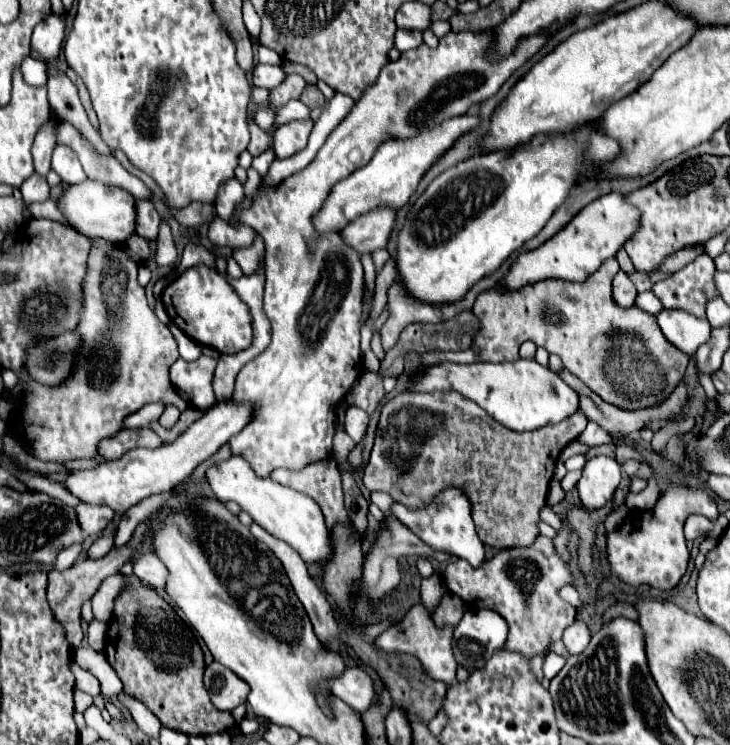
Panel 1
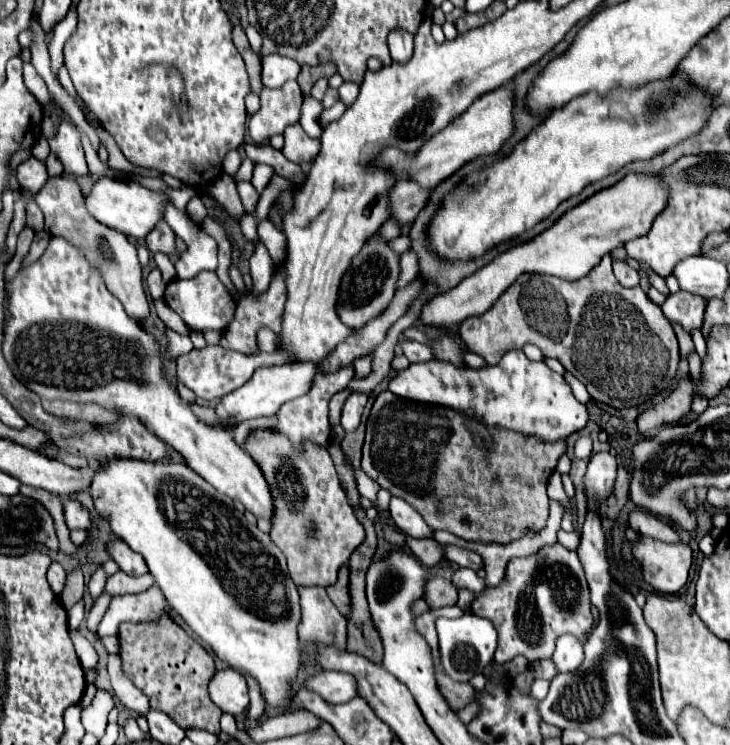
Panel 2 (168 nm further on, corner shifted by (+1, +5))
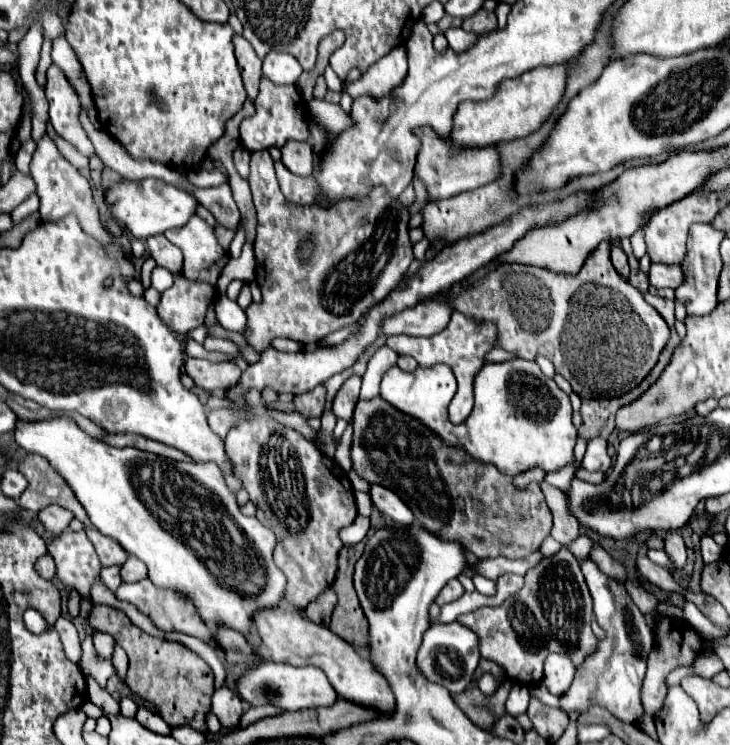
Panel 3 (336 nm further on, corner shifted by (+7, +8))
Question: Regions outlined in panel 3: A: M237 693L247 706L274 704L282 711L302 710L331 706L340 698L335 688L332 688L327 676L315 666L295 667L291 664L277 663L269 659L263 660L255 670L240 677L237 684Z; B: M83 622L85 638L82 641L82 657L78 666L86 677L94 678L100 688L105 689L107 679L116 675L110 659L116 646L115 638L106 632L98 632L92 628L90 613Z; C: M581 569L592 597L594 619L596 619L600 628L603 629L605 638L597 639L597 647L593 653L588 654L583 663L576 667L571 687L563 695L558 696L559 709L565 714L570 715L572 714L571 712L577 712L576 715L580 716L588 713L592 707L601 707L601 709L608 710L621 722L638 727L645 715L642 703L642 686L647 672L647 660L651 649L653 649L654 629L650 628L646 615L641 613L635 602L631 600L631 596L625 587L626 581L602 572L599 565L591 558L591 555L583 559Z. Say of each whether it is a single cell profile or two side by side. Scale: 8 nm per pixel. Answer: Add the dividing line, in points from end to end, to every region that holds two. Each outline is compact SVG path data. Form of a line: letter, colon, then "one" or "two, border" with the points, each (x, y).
A: one
B: two, border (96, 631), (92, 636), (95, 655), (98, 658), (109, 660)
C: one

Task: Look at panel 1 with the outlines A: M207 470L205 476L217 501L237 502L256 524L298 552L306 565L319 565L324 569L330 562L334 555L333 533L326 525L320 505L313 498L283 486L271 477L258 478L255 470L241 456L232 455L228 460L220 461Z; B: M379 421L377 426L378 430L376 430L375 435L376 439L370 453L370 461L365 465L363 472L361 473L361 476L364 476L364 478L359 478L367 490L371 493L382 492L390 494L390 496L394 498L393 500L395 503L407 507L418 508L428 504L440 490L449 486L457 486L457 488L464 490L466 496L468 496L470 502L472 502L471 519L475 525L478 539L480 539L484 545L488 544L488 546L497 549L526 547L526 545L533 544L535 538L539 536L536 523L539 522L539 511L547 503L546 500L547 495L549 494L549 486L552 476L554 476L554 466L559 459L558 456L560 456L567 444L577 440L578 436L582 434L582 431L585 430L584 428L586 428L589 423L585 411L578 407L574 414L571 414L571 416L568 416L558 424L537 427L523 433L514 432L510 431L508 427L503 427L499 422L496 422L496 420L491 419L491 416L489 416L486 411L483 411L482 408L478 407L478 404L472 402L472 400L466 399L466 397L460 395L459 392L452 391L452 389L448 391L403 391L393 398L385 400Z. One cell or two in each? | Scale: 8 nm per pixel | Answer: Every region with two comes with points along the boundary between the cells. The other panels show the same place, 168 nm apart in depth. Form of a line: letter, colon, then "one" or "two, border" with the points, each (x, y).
A: one
B: one

